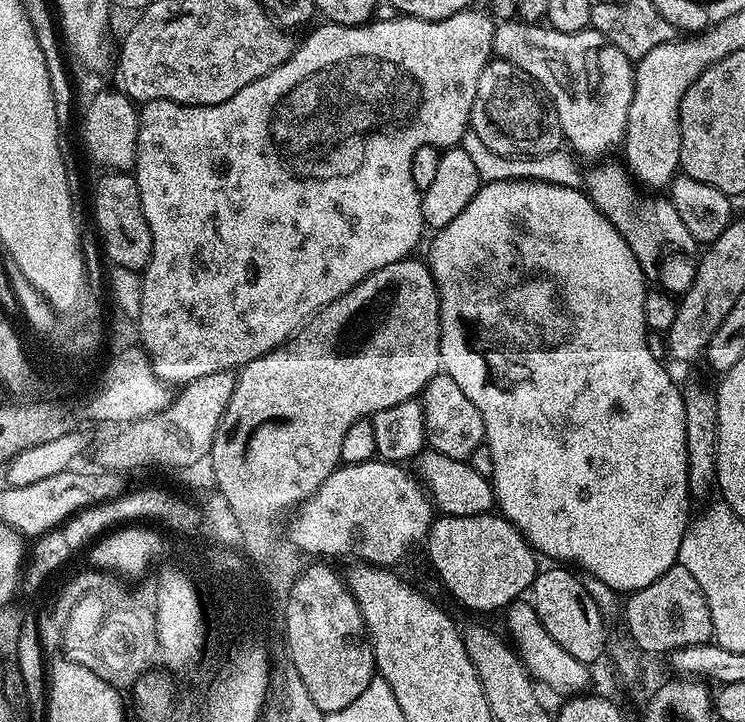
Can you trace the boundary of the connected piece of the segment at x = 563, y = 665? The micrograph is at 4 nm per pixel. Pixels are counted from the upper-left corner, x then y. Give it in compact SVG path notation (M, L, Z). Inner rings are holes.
M521 598L509 604L506 609L508 615L508 632L514 651L524 664L524 671L532 677L537 685L549 688L552 692L557 692L560 698L571 698L587 693L588 683L592 676L589 665L578 662L571 654L566 654L550 634L546 634L546 626L538 618L534 606L527 599ZM512 635L512 638L511 636ZM516 643L516 644L515 644Z

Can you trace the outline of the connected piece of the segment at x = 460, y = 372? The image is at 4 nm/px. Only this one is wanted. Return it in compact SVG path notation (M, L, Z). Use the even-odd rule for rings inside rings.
M541 180L481 183L466 210L433 236L436 237L426 255L426 263L432 269L436 289L440 292L440 362L446 375L462 386L462 394L466 394L478 414L482 414L484 444L492 459L492 493L496 495L499 515L509 520L541 557L549 556L552 559L549 561L575 566L581 573L606 582L606 586L618 594L631 594L650 586L650 582L662 578L662 574L679 561L684 531L690 523L690 493L685 393L682 388L680 392L648 345L650 329L644 317L644 300L650 292L642 266L638 258L634 258L634 250L630 250L620 231L596 209L587 191Z

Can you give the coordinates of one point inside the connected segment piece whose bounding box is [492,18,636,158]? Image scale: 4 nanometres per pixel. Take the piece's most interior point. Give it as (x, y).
(590, 83)

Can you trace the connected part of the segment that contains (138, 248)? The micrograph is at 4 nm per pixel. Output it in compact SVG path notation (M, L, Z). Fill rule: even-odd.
M111 170L105 171L103 175L96 184L96 197L93 198L92 204L96 207L96 228L100 231L104 252L112 259L113 265L143 273L152 257L152 235L146 222L146 214L142 214L136 177L126 172Z

